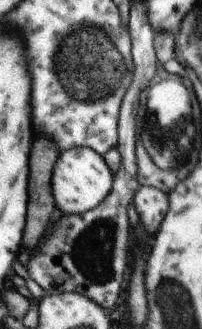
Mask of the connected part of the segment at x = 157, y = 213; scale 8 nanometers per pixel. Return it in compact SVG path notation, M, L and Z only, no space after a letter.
M140 186L133 203L144 227L156 231L168 211L168 195L154 186Z

